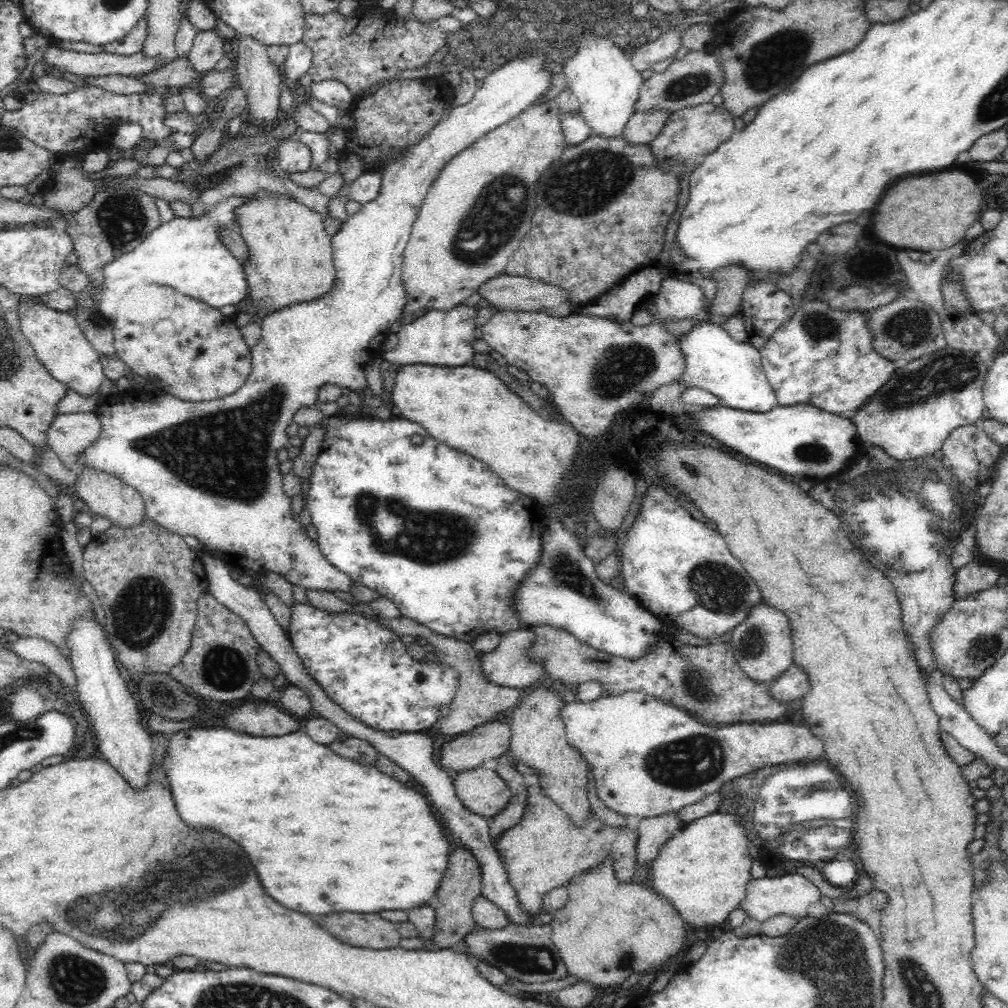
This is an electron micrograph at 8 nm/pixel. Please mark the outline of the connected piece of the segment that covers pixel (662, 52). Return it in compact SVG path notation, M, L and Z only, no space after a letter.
M674 30L665 31L658 40L648 40L647 43L637 48L631 55L634 68L641 73L650 69L656 62L673 57L681 46L680 33Z

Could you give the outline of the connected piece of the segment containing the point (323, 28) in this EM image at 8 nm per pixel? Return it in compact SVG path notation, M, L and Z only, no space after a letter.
M364 1L355 8L352 16L344 16L336 8L323 15L305 17L306 32L302 42L310 47L313 54L311 66L307 68L310 80L342 82L356 99L372 86L395 78L399 72L428 64L434 53L446 45L448 36L458 32L462 25L452 15L420 21L410 13L400 21L393 9L385 10L378 3Z

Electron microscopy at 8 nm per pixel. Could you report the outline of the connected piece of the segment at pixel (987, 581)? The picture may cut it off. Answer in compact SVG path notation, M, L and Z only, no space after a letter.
M975 558L971 564L957 570L957 578L954 579L954 598L960 600L963 596L990 589L997 584L999 578L1000 572L996 568Z

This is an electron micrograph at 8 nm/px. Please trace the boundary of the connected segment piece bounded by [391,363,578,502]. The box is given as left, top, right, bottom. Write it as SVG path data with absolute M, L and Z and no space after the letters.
M428 363L405 364L396 369L391 388L391 400L400 408L406 420L418 423L436 440L450 448L458 448L478 460L499 476L512 490L532 496L538 502L552 500L564 488L564 476L574 470L578 434L563 422L546 422L535 410L493 372L466 366L442 366Z

